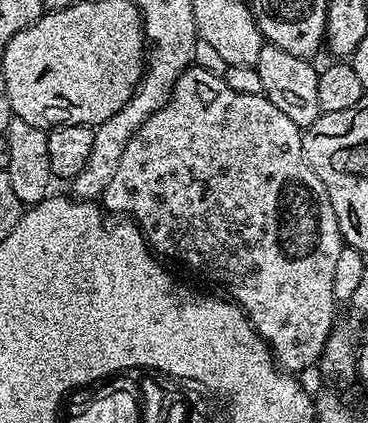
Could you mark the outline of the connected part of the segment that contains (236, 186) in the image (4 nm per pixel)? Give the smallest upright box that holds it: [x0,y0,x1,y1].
[101,65,345,373]

